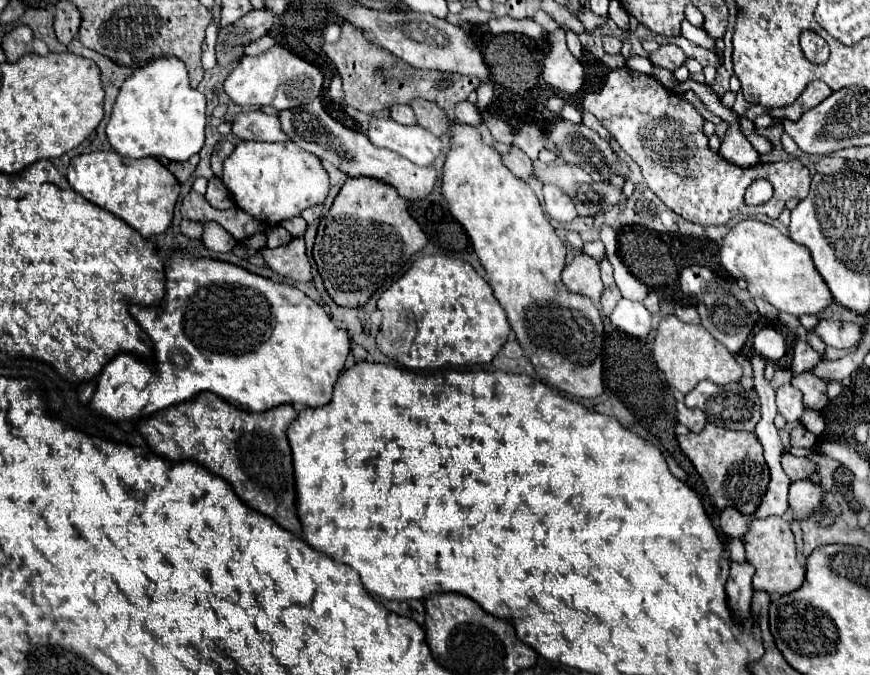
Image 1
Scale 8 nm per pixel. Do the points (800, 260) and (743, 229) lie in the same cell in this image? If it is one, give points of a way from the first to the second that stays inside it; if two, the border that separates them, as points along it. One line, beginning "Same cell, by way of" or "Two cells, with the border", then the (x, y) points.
Same cell, by way of (768, 249)

